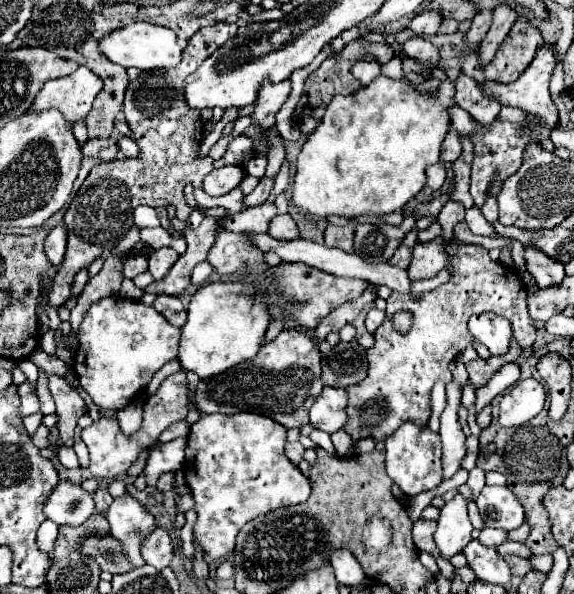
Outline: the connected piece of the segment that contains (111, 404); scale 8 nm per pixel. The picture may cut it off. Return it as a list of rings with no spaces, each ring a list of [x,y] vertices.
[[[107,296],[89,308],[79,330],[79,348],[71,368],[99,408],[107,412],[121,410],[147,388],[163,364],[177,356],[179,336],[181,328],[169,324],[153,306],[121,296]]]

